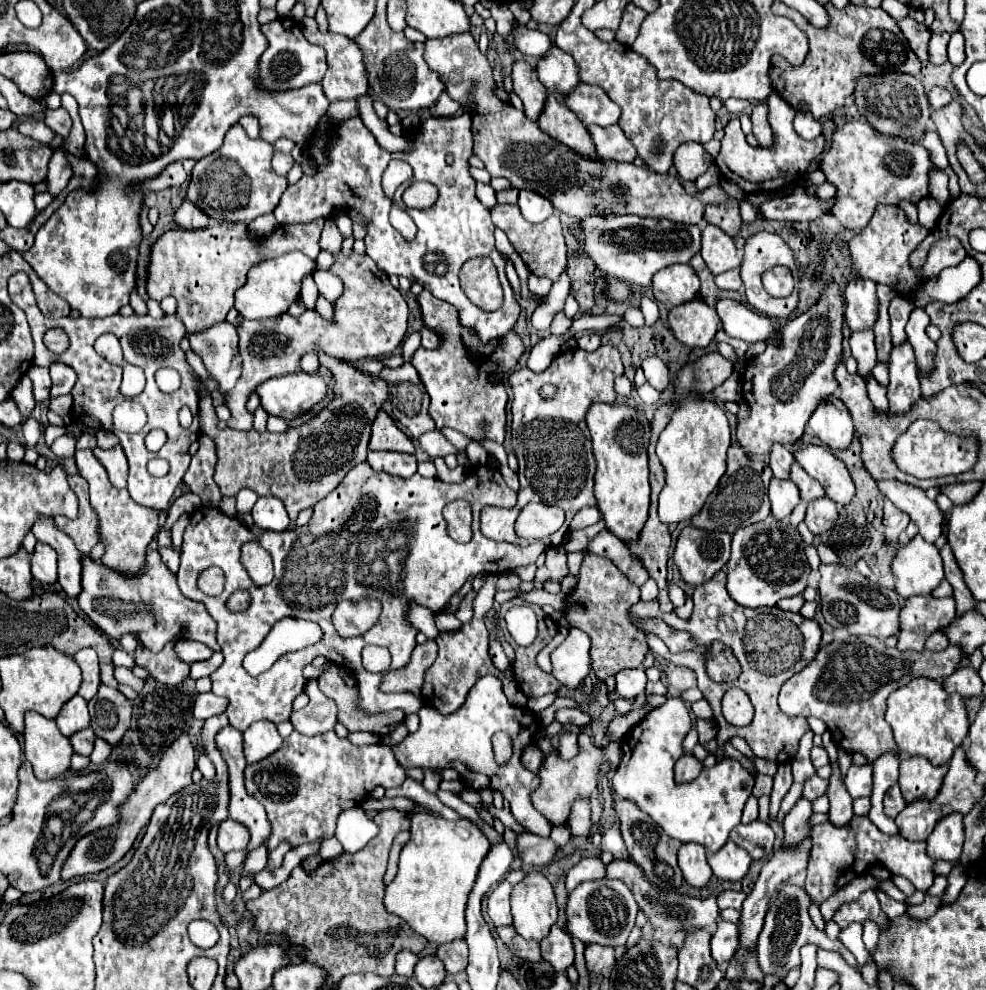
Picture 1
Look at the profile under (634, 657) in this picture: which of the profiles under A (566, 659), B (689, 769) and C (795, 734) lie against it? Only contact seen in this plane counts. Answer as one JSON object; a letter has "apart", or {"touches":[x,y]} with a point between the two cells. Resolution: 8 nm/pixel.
{"A":{"touches":[590,641]},"B":"apart","C":{"touches":[666,643]}}

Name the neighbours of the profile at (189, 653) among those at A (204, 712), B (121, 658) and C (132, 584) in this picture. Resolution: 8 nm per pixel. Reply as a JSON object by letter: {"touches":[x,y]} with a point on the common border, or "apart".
{"A":"apart","B":"apart","C":{"touches":[197,641]}}

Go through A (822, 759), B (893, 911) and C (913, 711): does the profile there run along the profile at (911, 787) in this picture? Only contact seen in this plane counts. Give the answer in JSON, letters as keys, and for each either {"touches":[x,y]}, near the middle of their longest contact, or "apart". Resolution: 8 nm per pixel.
{"A":"apart","B":"apart","C":{"touches":[926,758]}}

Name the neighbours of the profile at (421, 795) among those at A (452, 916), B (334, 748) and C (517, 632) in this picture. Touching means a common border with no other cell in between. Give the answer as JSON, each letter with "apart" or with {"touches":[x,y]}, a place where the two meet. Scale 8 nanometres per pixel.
{"A":{"touches":[443,816]},"B":{"touches":[397,786]},"C":"apart"}

